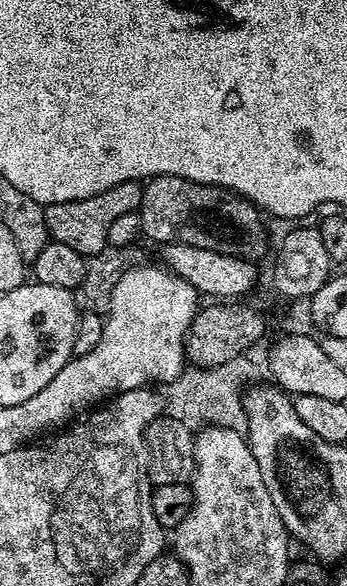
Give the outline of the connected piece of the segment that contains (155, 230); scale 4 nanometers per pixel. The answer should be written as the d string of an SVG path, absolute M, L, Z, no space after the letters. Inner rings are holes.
M155 176L141 189L136 211L142 223L142 236L155 240L158 246L187 244L255 262L261 261L266 252L263 213L251 200L242 199L229 188L192 182L179 176Z

